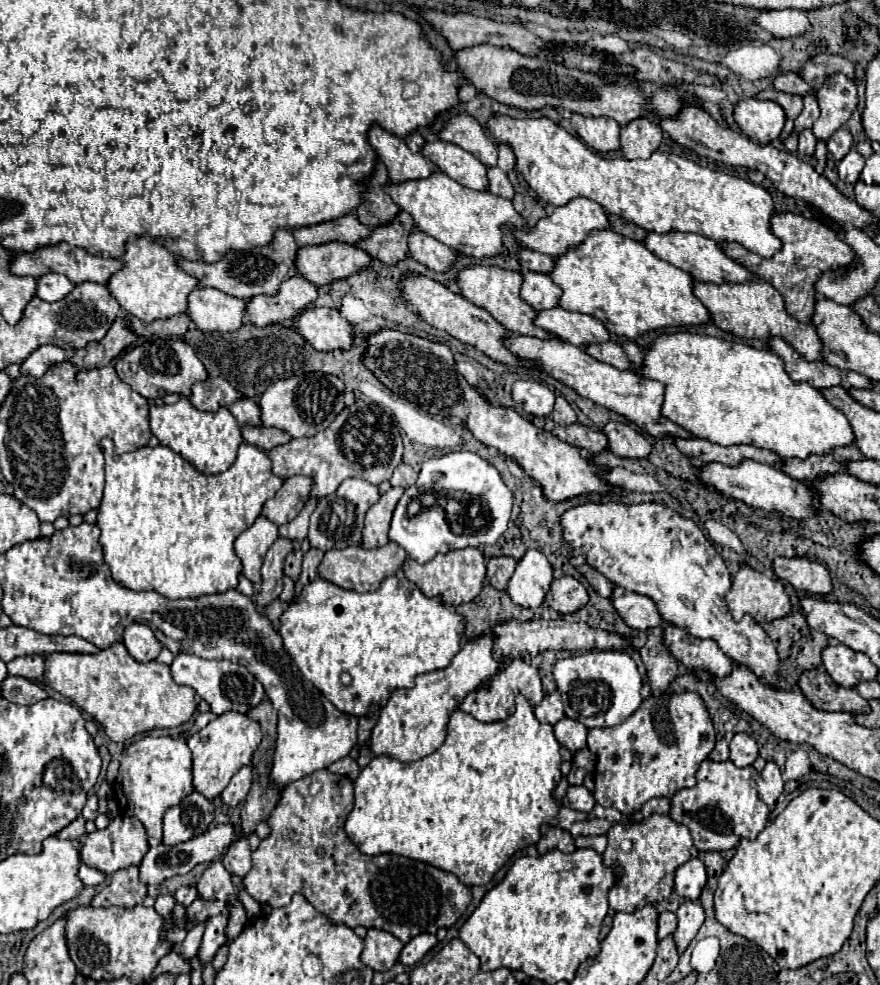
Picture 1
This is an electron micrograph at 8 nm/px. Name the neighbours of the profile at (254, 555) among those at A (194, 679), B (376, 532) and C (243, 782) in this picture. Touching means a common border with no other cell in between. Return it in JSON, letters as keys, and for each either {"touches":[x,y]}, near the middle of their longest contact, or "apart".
{"A":"apart","B":"apart","C":"apart"}

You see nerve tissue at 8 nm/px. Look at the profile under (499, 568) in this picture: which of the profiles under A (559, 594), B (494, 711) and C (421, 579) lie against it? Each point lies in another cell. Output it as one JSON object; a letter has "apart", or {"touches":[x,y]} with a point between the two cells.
{"A":"apart","B":"apart","C":{"touches":[486,571]}}

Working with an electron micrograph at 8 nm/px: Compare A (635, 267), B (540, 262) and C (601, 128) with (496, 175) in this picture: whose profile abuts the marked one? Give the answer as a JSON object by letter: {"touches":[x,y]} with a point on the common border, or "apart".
{"A":"apart","B":"apart","C":"apart"}

